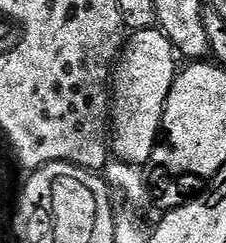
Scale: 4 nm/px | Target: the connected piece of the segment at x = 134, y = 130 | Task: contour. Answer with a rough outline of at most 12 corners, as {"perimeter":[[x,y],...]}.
{"perimeter":[[155,27],[136,31],[113,68],[109,147],[151,162],[177,74]]}

